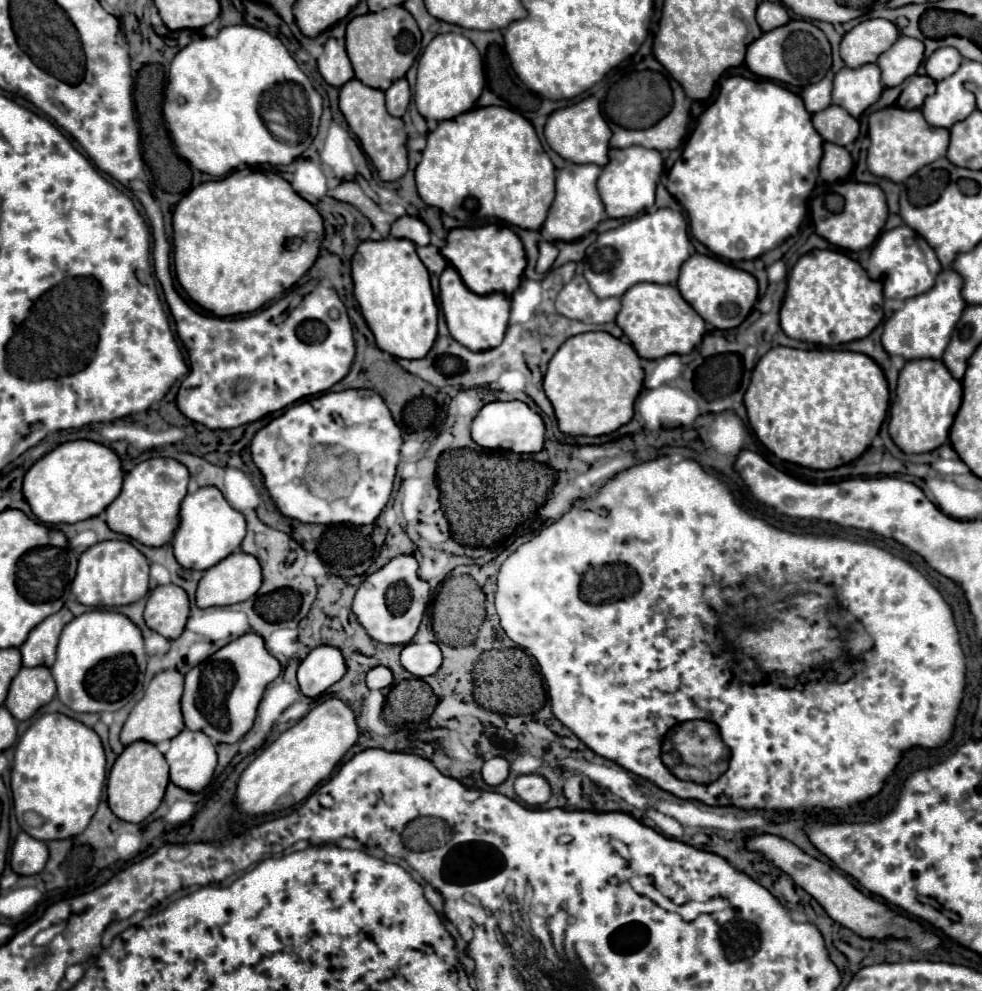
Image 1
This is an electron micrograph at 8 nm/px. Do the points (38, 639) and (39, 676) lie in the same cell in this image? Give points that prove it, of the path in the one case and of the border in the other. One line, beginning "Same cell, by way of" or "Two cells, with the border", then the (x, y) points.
Two cells, with the border (22, 666), (46, 666), (47, 668), (50, 668)

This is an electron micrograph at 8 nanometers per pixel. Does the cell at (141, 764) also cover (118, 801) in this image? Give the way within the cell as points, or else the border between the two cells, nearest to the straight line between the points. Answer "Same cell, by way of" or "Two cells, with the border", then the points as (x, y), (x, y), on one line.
Same cell, by way of (135, 786)

